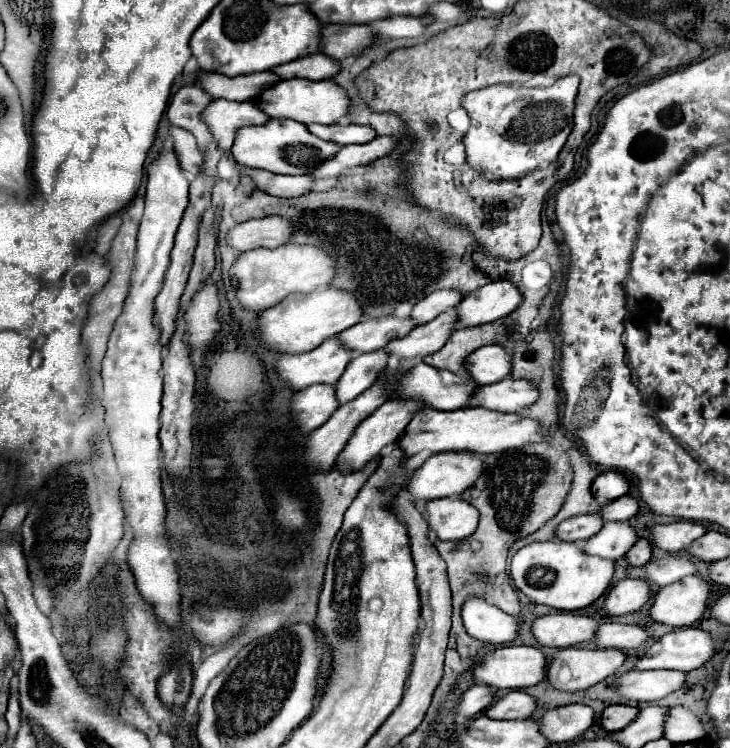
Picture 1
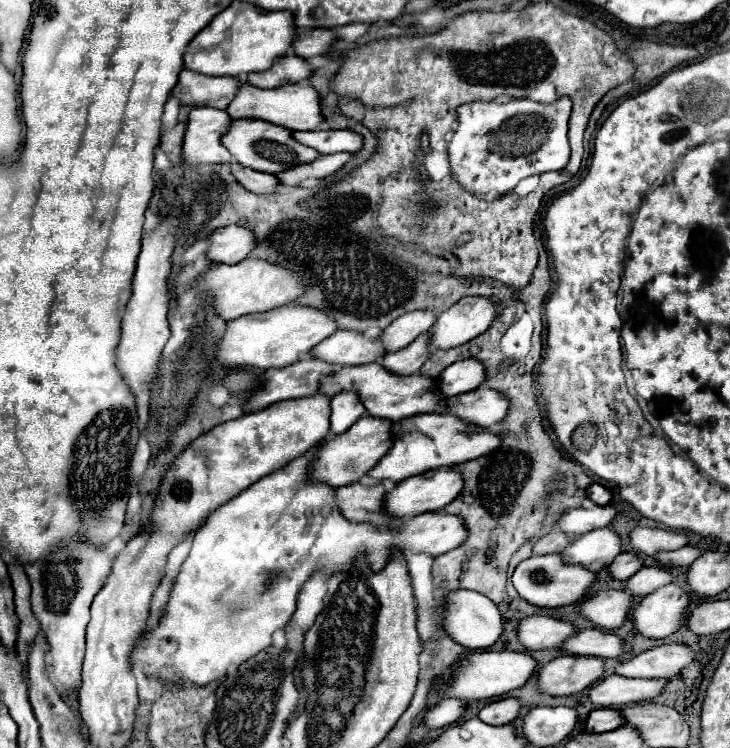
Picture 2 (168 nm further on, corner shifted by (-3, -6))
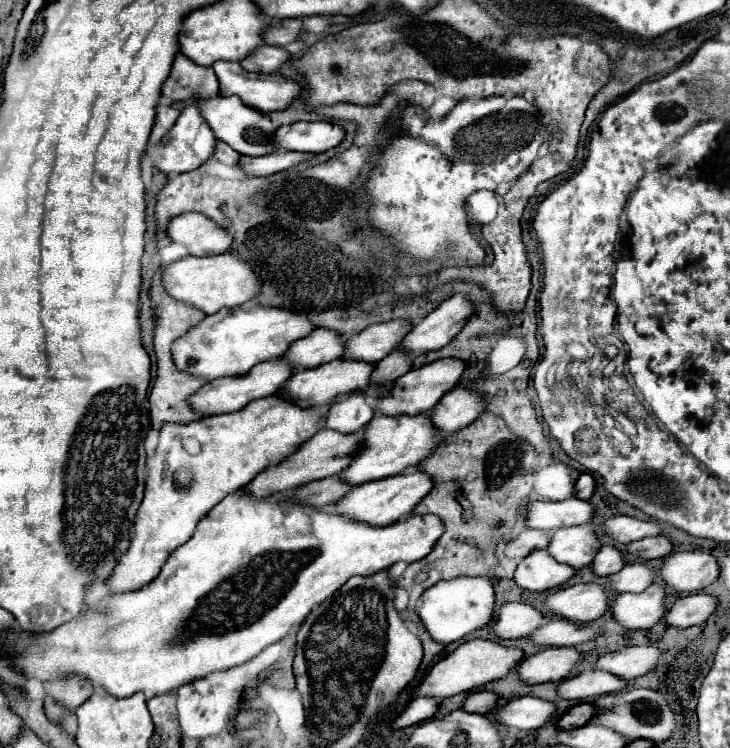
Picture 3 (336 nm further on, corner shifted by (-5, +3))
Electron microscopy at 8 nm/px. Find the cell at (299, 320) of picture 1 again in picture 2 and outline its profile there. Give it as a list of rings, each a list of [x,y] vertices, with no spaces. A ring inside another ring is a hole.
[[[283,306],[263,314],[249,314],[237,320],[229,320],[215,356],[225,370],[283,368],[285,364],[293,364],[299,360],[299,356],[311,352],[321,340],[329,338],[335,330],[337,324],[317,308]]]

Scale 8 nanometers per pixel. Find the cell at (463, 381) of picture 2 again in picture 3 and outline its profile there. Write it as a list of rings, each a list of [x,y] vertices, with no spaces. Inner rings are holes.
[[[439,359],[435,363],[427,363],[427,367],[419,367],[419,369],[411,369],[407,375],[399,377],[393,383],[393,389],[387,397],[379,399],[379,407],[385,415],[419,415],[419,413],[427,413],[431,411],[439,399],[451,391],[455,385],[459,385],[461,377],[465,371],[465,361],[461,359]]]

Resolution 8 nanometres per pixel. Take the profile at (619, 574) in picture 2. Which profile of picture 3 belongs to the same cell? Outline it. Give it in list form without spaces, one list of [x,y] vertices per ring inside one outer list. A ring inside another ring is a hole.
[[[603,545],[599,549],[599,555],[595,557],[595,561],[591,563],[591,569],[599,575],[599,577],[609,577],[617,571],[621,571],[625,567],[625,559],[621,555],[619,549],[611,547],[611,545]]]

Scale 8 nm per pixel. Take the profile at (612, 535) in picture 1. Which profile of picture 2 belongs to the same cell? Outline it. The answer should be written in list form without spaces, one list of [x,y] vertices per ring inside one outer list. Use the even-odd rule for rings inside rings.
[[[599,528],[575,538],[561,556],[565,564],[581,564],[583,568],[599,572],[607,568],[617,554],[621,554],[621,538],[609,528]]]

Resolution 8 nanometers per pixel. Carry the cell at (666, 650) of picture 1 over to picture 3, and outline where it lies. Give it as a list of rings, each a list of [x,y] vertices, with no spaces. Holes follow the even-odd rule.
[[[645,645],[645,647],[625,647],[613,653],[605,653],[597,659],[595,669],[609,671],[621,679],[635,679],[647,675],[655,669],[659,661],[659,647]]]

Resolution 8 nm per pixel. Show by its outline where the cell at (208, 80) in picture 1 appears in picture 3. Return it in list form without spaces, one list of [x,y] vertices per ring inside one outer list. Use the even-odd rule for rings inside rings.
[[[183,53],[175,57],[173,71],[163,83],[163,95],[171,97],[173,101],[187,101],[187,99],[211,99],[219,95],[219,81],[215,71],[209,67],[199,67]]]

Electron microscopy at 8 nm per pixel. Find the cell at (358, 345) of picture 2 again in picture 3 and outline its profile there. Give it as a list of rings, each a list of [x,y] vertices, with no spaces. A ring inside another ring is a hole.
[[[319,327],[311,335],[295,341],[289,347],[285,359],[291,361],[295,367],[317,367],[343,355],[345,343],[341,339],[341,333],[335,329]]]

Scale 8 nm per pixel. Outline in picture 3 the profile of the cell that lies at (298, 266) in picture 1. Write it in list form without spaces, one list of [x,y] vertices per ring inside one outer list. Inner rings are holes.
[[[221,253],[211,257],[183,257],[163,271],[163,285],[169,295],[183,303],[199,307],[205,315],[213,315],[223,307],[239,307],[259,295],[261,281],[253,273],[251,265],[233,253]]]

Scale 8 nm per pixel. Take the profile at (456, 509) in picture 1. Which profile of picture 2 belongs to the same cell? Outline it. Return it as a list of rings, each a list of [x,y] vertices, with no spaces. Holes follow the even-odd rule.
[[[311,448],[311,452],[289,462],[285,468],[257,480],[257,484],[251,484],[233,500],[221,504],[221,508],[209,514],[205,524],[193,536],[191,552],[175,578],[159,624],[139,636],[135,652],[131,652],[133,670],[141,670],[145,676],[161,682],[191,682],[205,686],[227,676],[231,666],[239,666],[271,646],[273,632],[283,630],[293,616],[297,608],[297,594],[311,574],[323,572],[331,576],[335,572],[345,572],[359,556],[367,558],[369,568],[379,572],[391,558],[393,548],[399,552],[411,550],[413,554],[441,556],[465,542],[467,528],[463,520],[459,516],[439,512],[419,514],[385,532],[367,522],[349,522],[337,510],[333,488],[325,484],[311,484],[307,480],[315,450],[317,448]]]

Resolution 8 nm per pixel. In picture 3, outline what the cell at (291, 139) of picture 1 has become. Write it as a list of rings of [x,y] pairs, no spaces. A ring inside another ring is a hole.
[[[217,95],[215,99],[205,99],[199,103],[205,121],[213,129],[215,137],[229,147],[235,147],[239,155],[249,155],[249,157],[261,157],[261,155],[271,155],[281,151],[275,143],[275,131],[277,125],[271,121],[269,115],[255,111],[253,107],[247,107],[239,97],[221,97]]]

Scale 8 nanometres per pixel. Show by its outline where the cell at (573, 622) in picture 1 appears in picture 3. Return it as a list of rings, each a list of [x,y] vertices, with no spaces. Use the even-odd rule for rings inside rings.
[[[505,603],[499,609],[493,631],[503,639],[521,639],[535,633],[549,619],[527,603]]]

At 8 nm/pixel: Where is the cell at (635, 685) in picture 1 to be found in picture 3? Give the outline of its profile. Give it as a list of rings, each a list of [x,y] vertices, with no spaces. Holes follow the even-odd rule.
[[[585,671],[559,683],[559,697],[587,701],[609,693],[619,693],[625,687],[627,687],[627,681],[623,681],[617,675],[611,675],[607,671]]]

